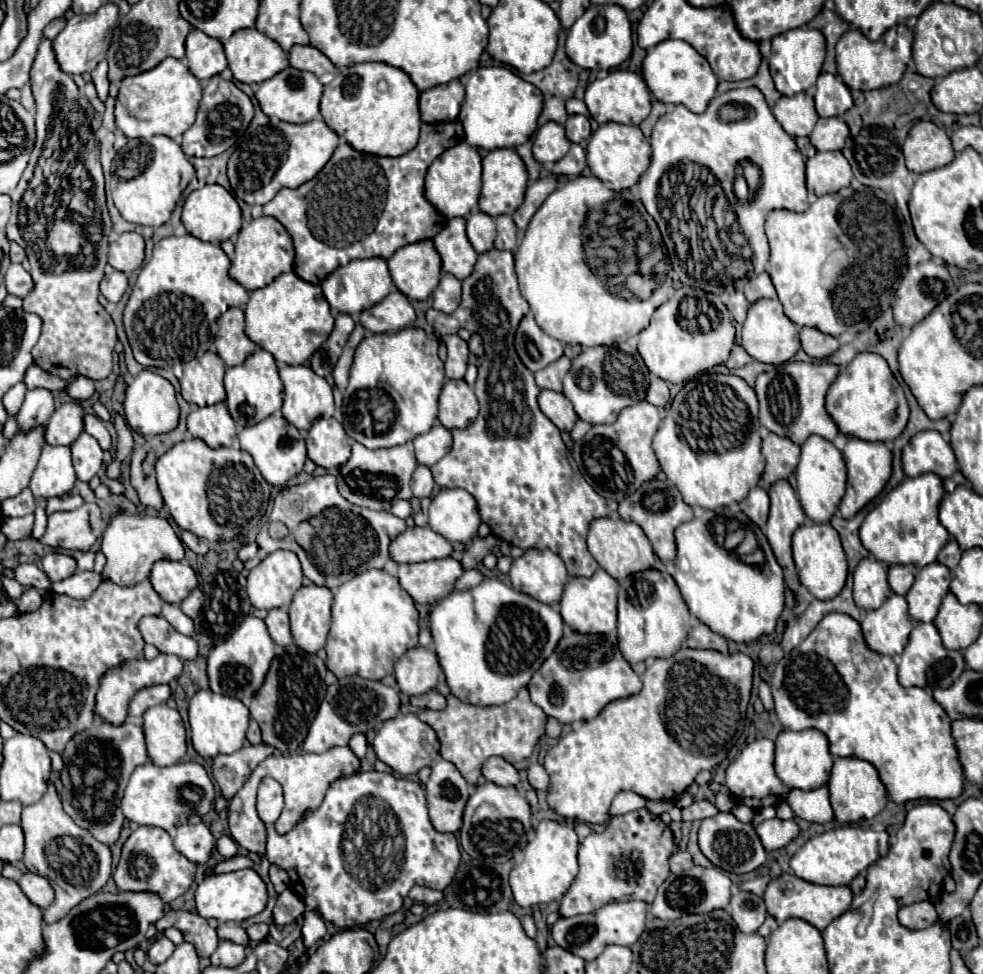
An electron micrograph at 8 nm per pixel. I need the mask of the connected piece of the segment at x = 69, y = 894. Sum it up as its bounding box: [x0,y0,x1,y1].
[22,786,112,924]

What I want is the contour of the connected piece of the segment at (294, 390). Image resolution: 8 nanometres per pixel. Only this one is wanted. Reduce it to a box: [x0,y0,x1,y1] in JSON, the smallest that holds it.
[280,366,334,432]

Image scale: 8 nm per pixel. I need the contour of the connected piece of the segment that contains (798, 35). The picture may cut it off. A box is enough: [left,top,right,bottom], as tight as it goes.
[768,28,824,96]

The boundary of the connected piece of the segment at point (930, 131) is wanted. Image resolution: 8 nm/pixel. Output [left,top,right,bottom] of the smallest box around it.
[902,122,954,172]

